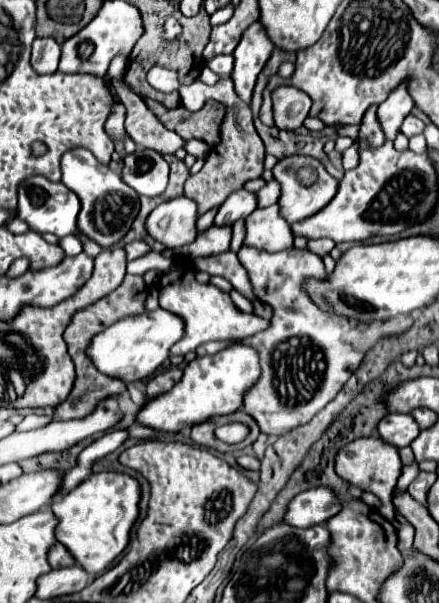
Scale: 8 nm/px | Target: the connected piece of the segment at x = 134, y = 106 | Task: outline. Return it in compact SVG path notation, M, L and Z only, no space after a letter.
M114 77L112 79L114 91L118 99L126 107L126 123L124 129L128 137L142 147L156 149L160 153L176 153L180 147L184 147L184 139L166 129L152 111L148 111L146 103L124 83L124 77Z

